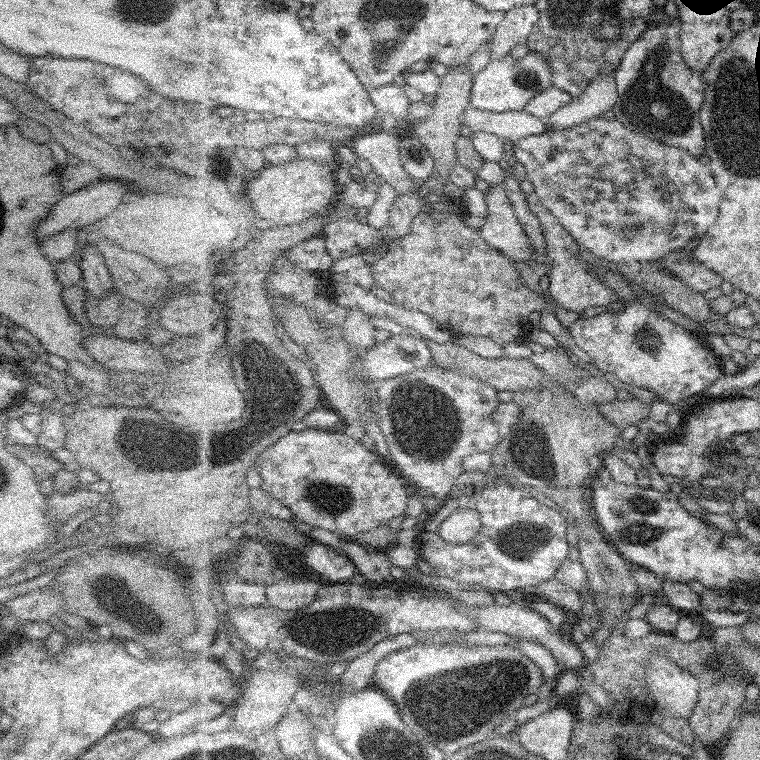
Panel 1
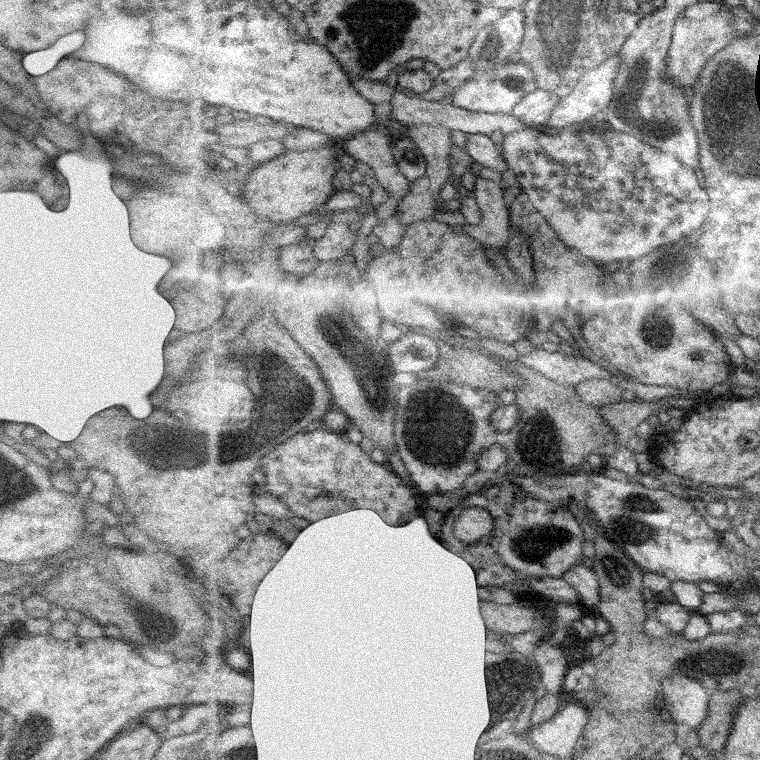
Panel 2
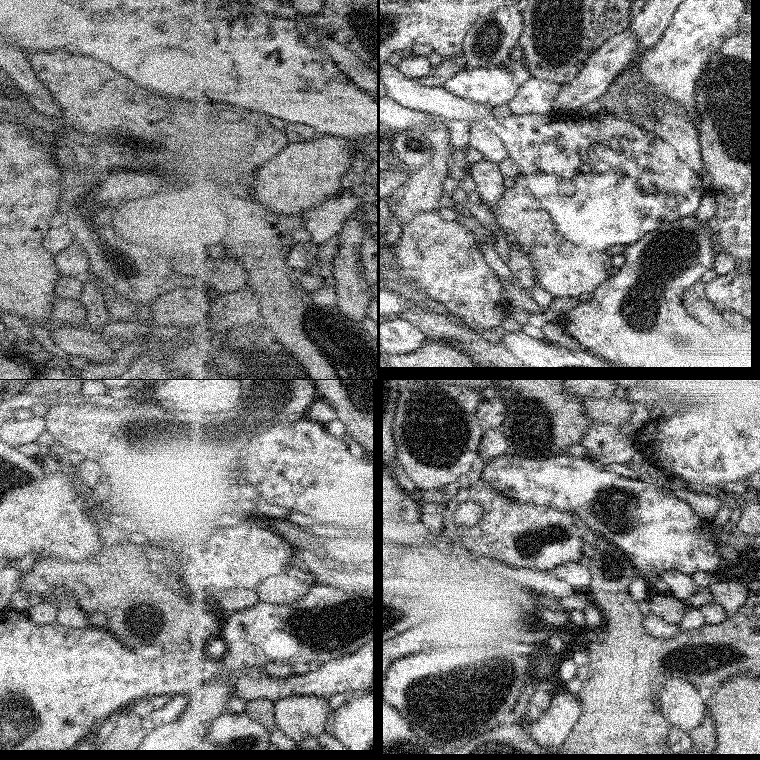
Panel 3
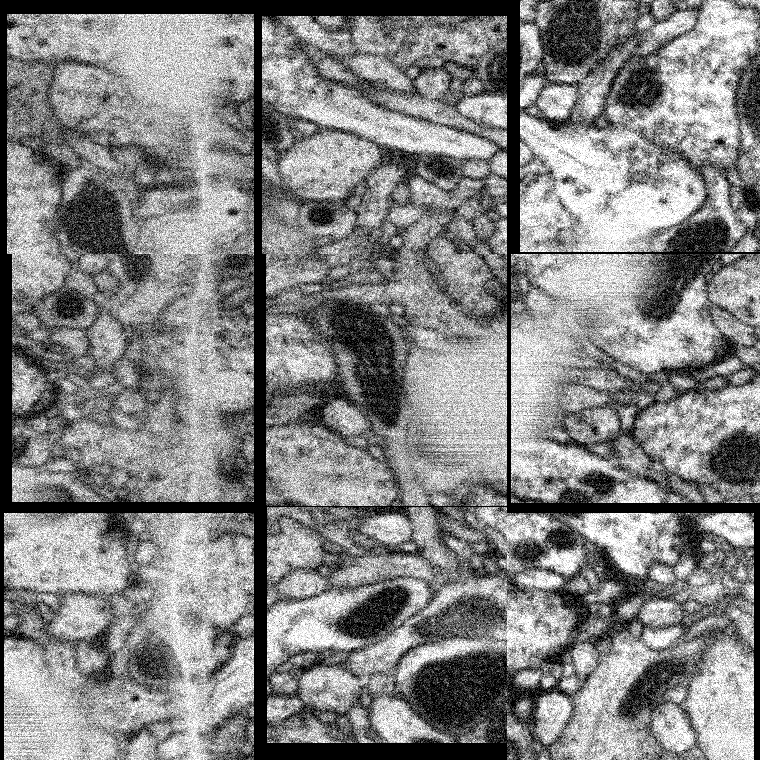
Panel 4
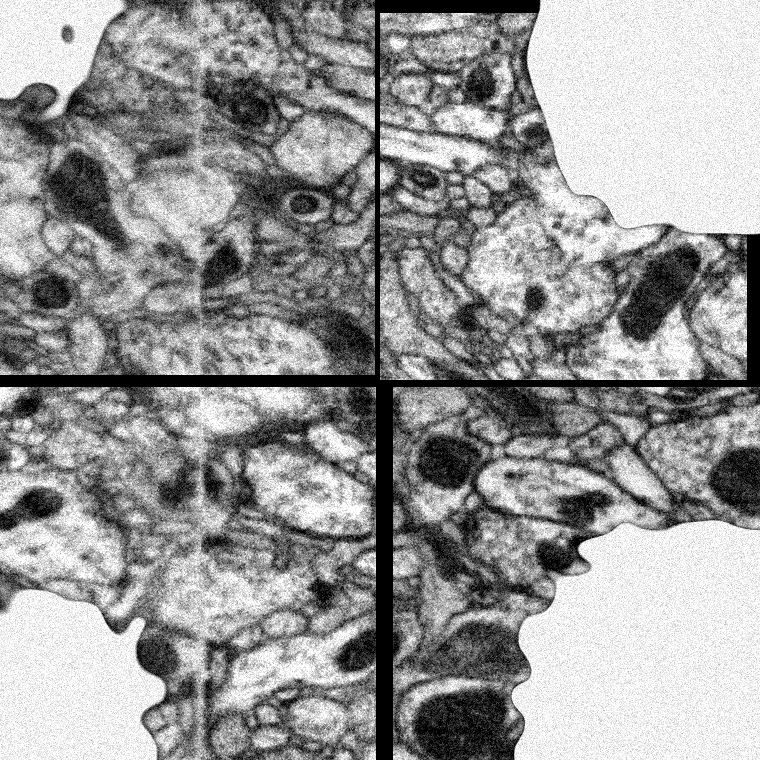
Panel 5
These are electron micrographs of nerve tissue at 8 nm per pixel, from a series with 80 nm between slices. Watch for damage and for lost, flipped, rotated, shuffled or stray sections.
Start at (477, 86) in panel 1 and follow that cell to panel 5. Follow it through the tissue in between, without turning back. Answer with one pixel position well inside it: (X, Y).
(468, 120)

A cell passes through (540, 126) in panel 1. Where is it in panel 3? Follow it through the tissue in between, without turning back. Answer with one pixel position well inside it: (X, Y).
(436, 101)

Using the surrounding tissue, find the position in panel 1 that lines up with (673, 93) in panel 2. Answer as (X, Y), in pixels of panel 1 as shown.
(682, 93)

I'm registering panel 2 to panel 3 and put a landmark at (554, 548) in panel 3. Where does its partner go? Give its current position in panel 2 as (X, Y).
(561, 554)

